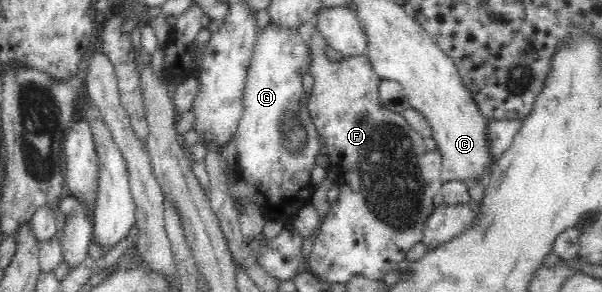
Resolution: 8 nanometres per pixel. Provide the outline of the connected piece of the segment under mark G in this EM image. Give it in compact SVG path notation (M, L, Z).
M270 21L257 34L253 55L246 75L246 85L242 104L243 115L238 121L238 128L233 133L237 148L235 171L237 181L230 185L234 203L252 201L260 207L264 217L286 220L293 218L311 200L314 184L311 182L311 170L315 167L315 156L319 154L319 132L313 125L308 99L303 90L302 77L309 67L307 45L299 35L299 30Z

